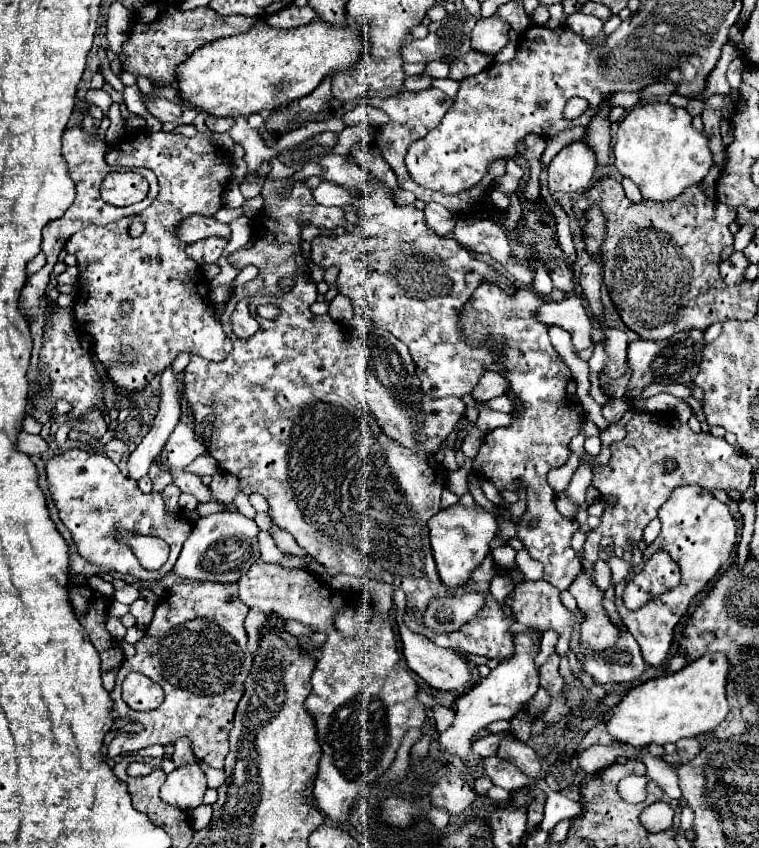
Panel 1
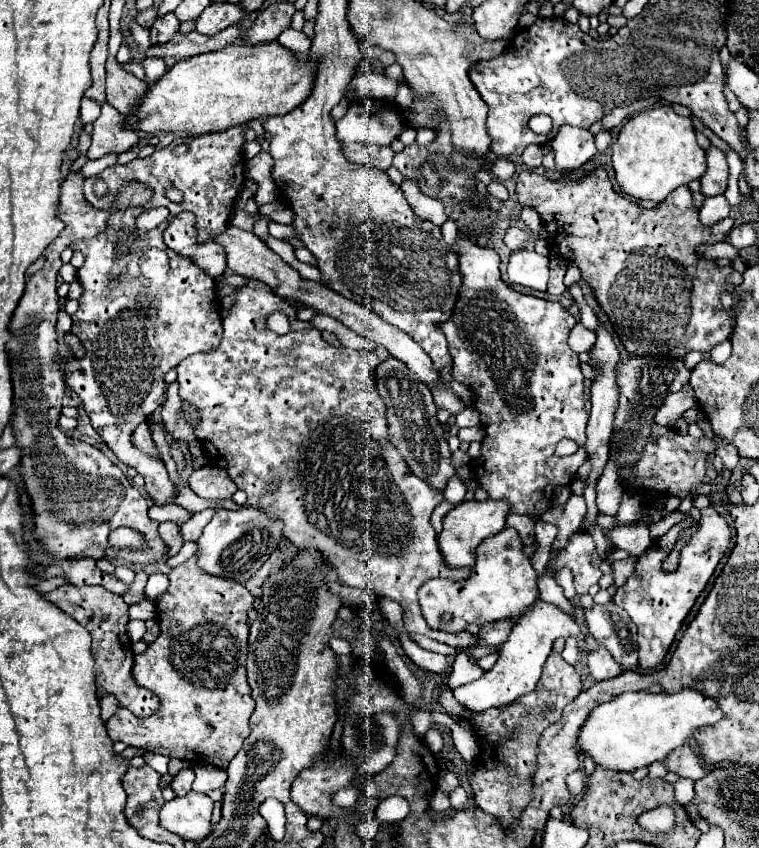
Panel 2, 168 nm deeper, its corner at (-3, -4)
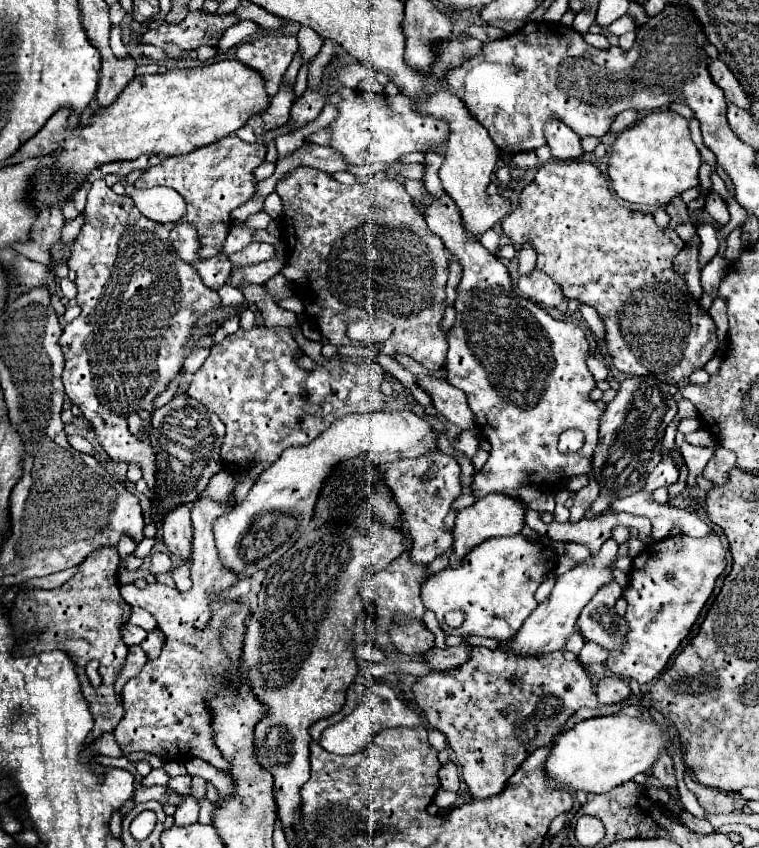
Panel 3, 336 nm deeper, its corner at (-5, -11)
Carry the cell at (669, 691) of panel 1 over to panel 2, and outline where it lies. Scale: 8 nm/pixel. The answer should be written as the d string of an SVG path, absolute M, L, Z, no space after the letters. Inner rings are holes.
M683 689L681 693L629 693L619 695L613 701L595 707L577 735L577 749L591 757L595 765L603 769L633 773L639 767L647 767L655 761L663 761L673 749L687 743L697 727L715 725L721 721L723 711L715 699L701 695L693 689Z

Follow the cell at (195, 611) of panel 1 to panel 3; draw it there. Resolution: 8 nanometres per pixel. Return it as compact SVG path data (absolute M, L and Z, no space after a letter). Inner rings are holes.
M197 500L191 508L191 522L195 528L193 534L193 562L191 562L191 590L179 592L177 588L165 586L165 584L149 584L145 590L135 588L133 584L121 584L121 596L129 606L139 606L151 612L159 624L159 630L165 634L165 646L161 654L155 660L149 660L145 668L131 678L123 688L123 704L125 704L125 718L115 728L115 740L123 754L131 752L147 752L155 754L161 760L179 760L189 762L191 758L201 758L215 766L217 770L231 770L231 762L219 754L219 748L213 740L211 730L211 708L209 698L225 694L229 690L235 690L241 682L237 666L241 660L241 650L245 642L245 618L249 616L247 606L241 600L225 600L221 594L237 584L239 578L235 578L233 572L221 566L217 558L217 548L213 540L213 518L225 514L231 508L225 508L211 500Z

